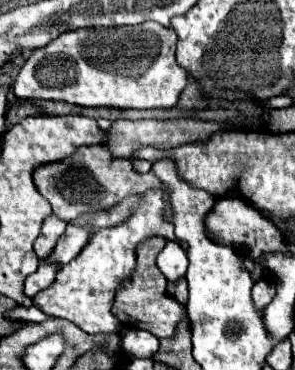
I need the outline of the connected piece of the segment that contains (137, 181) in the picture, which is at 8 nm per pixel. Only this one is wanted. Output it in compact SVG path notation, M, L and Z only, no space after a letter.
M83 145L67 159L37 165L33 169L33 181L39 193L51 203L53 213L67 223L81 213L109 209L129 193L143 193L147 187L167 187L153 175L153 171L139 175L133 171L129 159L111 159L111 155L99 145Z

